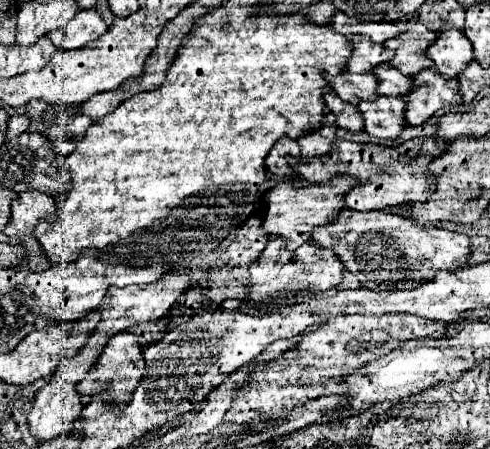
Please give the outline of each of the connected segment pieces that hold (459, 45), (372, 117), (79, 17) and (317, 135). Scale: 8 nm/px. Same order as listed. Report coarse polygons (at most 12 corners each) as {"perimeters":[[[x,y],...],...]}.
{"perimeters":[[[456,27],[440,31],[426,49],[434,69],[458,77],[474,59]],[[404,97],[358,101],[364,131],[396,139],[404,129]],[[82,9],[48,37],[56,49],[80,49],[106,33],[96,9]],[[334,117],[298,137],[302,157],[326,155],[336,139]]]}

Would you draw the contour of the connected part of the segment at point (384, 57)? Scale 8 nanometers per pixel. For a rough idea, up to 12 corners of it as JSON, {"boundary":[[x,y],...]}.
{"boundary":[[352,35],[346,73],[368,73],[392,59],[392,51]]}

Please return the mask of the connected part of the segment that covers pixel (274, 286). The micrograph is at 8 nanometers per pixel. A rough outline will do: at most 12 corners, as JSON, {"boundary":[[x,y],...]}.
{"boundary":[[270,239],[250,265],[250,299],[342,283],[330,249]]}

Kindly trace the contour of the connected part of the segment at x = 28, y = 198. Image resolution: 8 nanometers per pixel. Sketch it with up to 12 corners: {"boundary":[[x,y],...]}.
{"boundary":[[26,191],[12,201],[4,233],[26,249],[30,271],[50,267],[34,237],[38,219],[58,217],[58,199]]}

